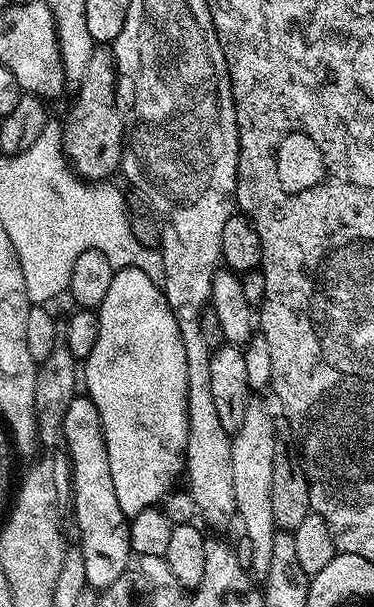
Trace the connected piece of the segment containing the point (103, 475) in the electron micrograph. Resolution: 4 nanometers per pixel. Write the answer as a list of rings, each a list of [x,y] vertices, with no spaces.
[[[76,394],[73,401],[69,401],[69,410],[65,412],[65,425],[63,426],[65,433],[65,441],[67,442],[67,458],[71,464],[71,493],[73,496],[73,511],[75,507],[75,523],[79,526],[79,539],[77,539],[77,546],[81,549],[81,553],[85,557],[85,577],[87,584],[90,587],[102,589],[113,585],[113,581],[117,581],[117,577],[128,574],[127,562],[132,562],[133,552],[130,543],[130,529],[129,516],[121,509],[121,505],[117,505],[117,493],[113,489],[113,473],[109,473],[109,453],[105,449],[105,437],[101,429],[101,417],[97,413],[97,405],[93,405],[93,401],[87,398],[86,394]]]

